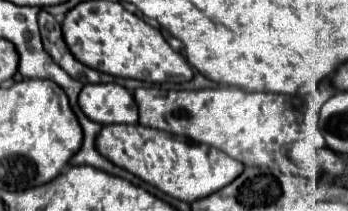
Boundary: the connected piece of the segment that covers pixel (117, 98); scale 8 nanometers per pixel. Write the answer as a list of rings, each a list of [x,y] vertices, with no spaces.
[[[85,84],[77,98],[83,114],[105,124],[137,124],[137,106],[131,92],[119,84]]]

